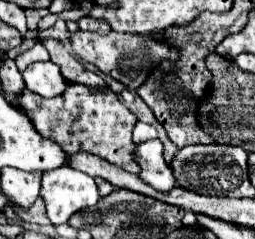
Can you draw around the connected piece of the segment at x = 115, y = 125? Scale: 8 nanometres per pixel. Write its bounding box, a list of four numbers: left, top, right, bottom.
[18,84,140,172]

